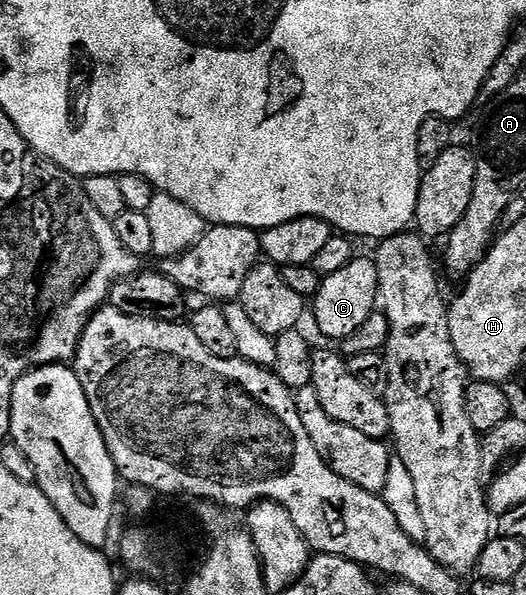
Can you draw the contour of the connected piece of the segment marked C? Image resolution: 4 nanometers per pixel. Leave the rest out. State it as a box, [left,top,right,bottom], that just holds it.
[310,257,378,341]

